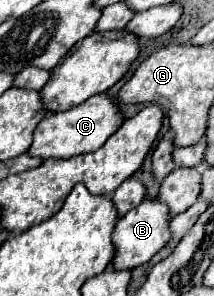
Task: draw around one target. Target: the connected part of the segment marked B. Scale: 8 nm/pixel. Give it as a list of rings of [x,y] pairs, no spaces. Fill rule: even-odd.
[[[144,200],[140,206],[132,208],[126,216],[122,216],[112,232],[112,244],[114,244],[114,258],[110,262],[110,270],[132,270],[140,264],[146,264],[168,240],[170,240],[170,232],[168,232],[168,222],[170,222],[170,214],[166,204],[158,202],[158,200]]]

